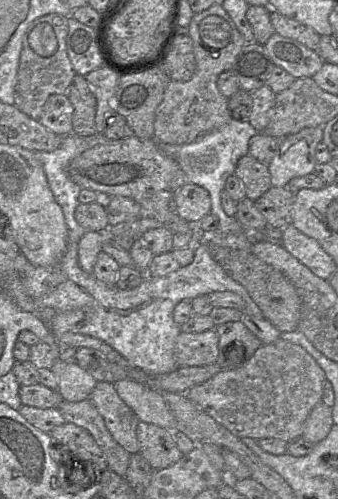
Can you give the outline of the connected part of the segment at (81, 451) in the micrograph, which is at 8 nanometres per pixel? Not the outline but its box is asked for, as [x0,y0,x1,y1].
[49,423,108,474]

